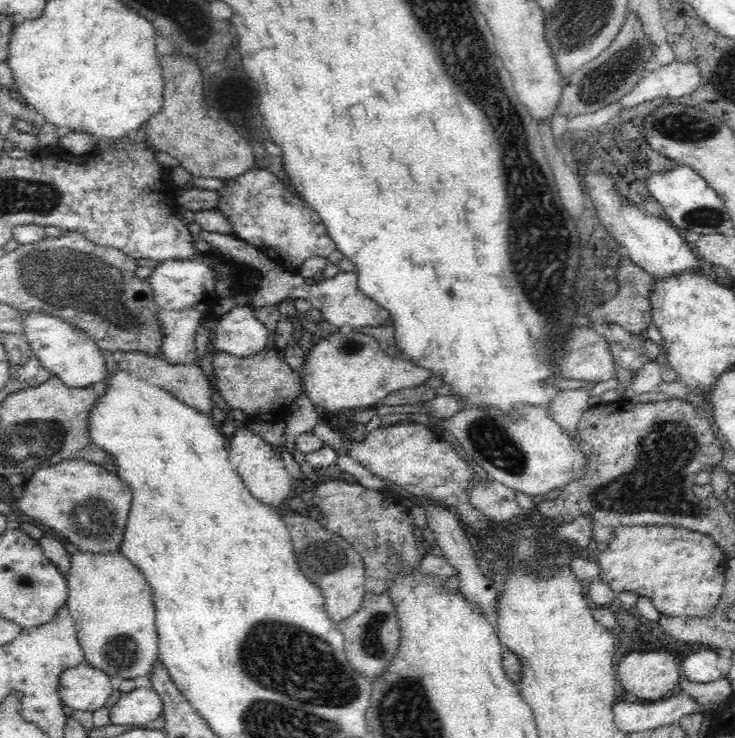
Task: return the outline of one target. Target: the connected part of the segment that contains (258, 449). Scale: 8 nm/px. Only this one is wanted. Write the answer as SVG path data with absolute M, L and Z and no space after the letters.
M246 424L237 427L232 436L228 438L227 450L229 461L241 476L252 497L278 511L278 506L281 502L285 502L287 494L290 493L293 479L284 469L281 458L276 456L276 450L256 432L250 430Z

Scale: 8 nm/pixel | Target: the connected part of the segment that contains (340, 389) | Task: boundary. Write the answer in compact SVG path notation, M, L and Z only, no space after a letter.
M353 330L349 335L336 333L317 339L313 349L307 353L303 366L302 385L304 394L317 408L321 408L324 412L332 412L332 410L344 410L344 408L352 410L352 408L372 407L390 392L422 385L422 382L430 376L432 372L428 369L420 368L404 358L400 359L398 355L382 351L376 337Z

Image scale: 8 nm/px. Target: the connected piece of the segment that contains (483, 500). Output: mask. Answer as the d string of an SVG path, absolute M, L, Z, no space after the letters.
M482 480L470 490L470 503L484 513L489 520L501 524L514 524L514 518L522 518L522 508L515 500L516 492L505 484Z

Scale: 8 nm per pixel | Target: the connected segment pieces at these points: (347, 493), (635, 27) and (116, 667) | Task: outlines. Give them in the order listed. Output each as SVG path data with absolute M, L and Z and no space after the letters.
M348 477L328 480L318 484L312 496L312 507L314 520L325 530L346 539L361 557L365 592L380 594L387 591L388 558L390 558L388 548L395 548L401 554L403 568L416 568L422 563L422 554L420 547L416 545L409 511L387 491L364 488L358 481Z
M628 11L621 30L618 31L618 35L608 48L570 76L560 96L561 113L566 114L568 119L578 114L590 114L616 102L624 94L628 94L642 78L661 67L653 52L654 47L655 42L650 39L638 14Z
M77 552L72 558L70 576L67 578L68 585L68 596L67 604L68 610L74 618L75 630L77 631L77 638L79 644L82 647L83 653L85 654L85 663L92 665L97 669L102 669L112 678L114 682L119 680L132 680L138 678L138 676L151 676L151 672L155 662L159 660L159 646L158 644L158 629L156 629L155 620L155 606L153 601L153 592L151 586L146 582L144 576L132 565L130 560L127 560L121 553L85 553Z

